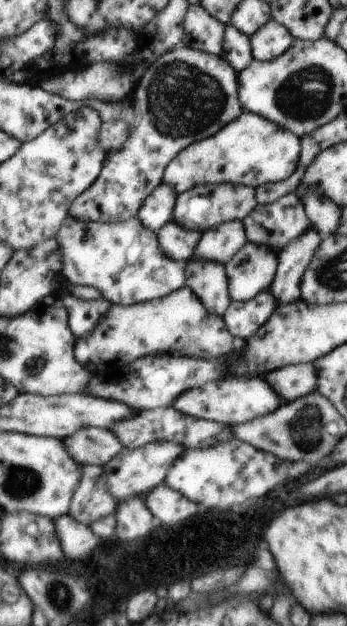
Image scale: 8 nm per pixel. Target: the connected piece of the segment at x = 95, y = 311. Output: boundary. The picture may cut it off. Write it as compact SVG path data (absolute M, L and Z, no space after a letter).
M67 286L60 291L60 295L66 304L69 326L76 338L87 338L91 332L94 332L101 318L107 314L107 308L111 303L107 297L99 300L75 298L69 294Z

